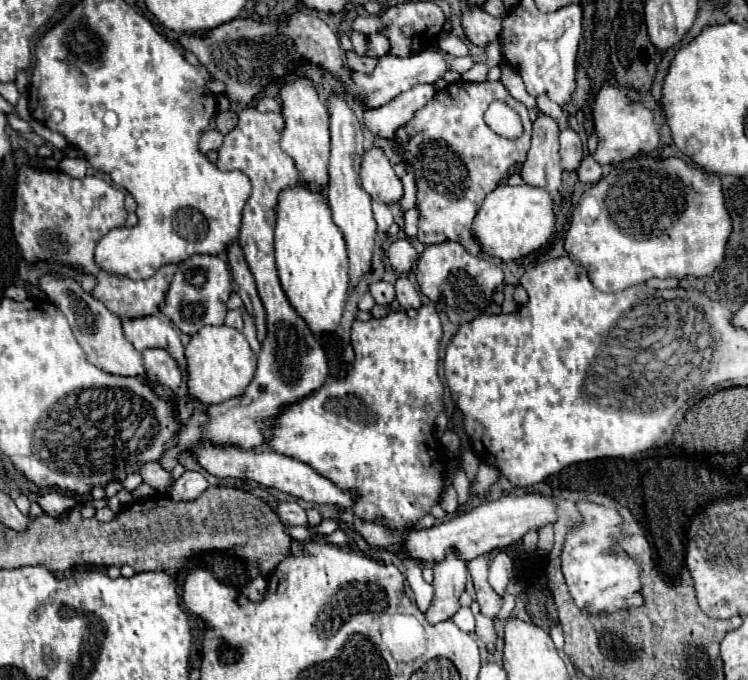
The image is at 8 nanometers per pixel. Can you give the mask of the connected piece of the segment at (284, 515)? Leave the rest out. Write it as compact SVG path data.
M276 502L272 506L282 524L300 524L306 526L306 512L298 502Z

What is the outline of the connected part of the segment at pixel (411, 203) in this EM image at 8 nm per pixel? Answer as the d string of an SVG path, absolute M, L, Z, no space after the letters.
M406 166L406 176L402 178L402 186L404 186L404 196L400 198L398 206L400 206L400 212L406 214L410 208L416 206L416 184L414 184L414 178L408 166Z

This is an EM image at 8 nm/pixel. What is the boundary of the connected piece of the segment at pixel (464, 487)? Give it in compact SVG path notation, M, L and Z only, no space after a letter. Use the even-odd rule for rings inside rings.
M456 470L456 476L454 476L454 480L452 480L452 484L454 484L454 490L456 490L456 494L458 494L458 504L460 506L464 506L466 502L468 502L468 484L470 480L466 478L466 474L462 472L462 470Z

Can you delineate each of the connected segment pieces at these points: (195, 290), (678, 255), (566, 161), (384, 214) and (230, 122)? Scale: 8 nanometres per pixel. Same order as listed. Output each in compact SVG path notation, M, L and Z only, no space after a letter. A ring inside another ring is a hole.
M196 254L188 260L180 262L178 272L174 274L174 280L170 284L170 290L166 294L164 314L184 332L194 336L204 326L222 326L226 318L226 302L230 296L230 274L226 262L222 262L218 256L204 256Z
M640 156L614 166L608 176L592 184L580 196L578 206L572 212L572 226L566 232L564 250L574 262L586 268L592 284L598 290L622 292L630 286L648 282L650 278L710 276L724 260L724 246L730 230L732 222L724 206L722 184L718 176L708 176L700 168L692 168L680 158L654 160L650 156Z
M574 130L560 132L560 160L564 170L578 168L578 134Z
M374 204L372 208L374 208L374 220L378 224L378 232L386 232L392 224L392 214L390 214L388 206L386 204Z
M218 112L214 120L216 120L216 124L218 124L218 130L220 130L222 134L228 134L228 132L232 132L232 128L236 126L238 116L236 116L234 112Z

